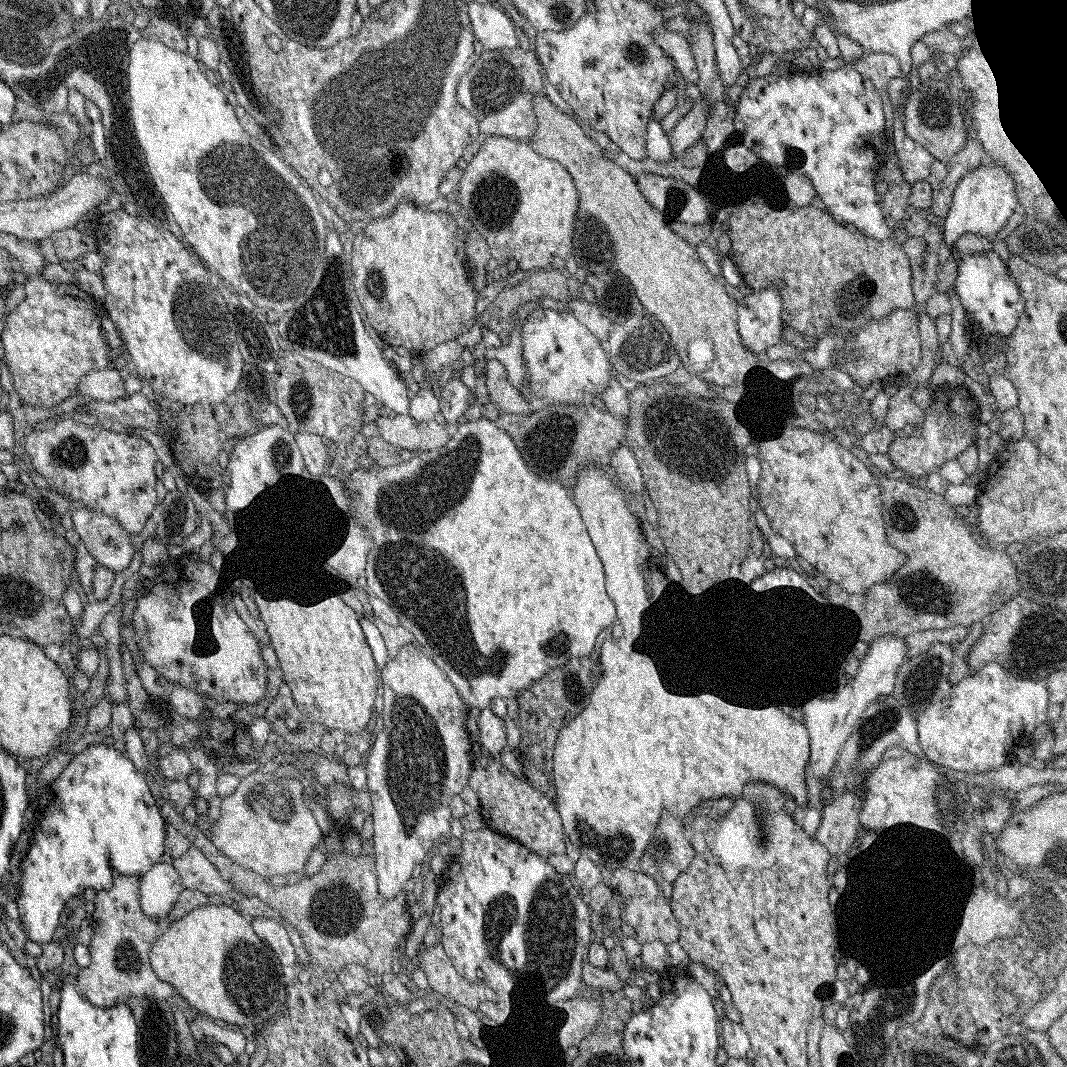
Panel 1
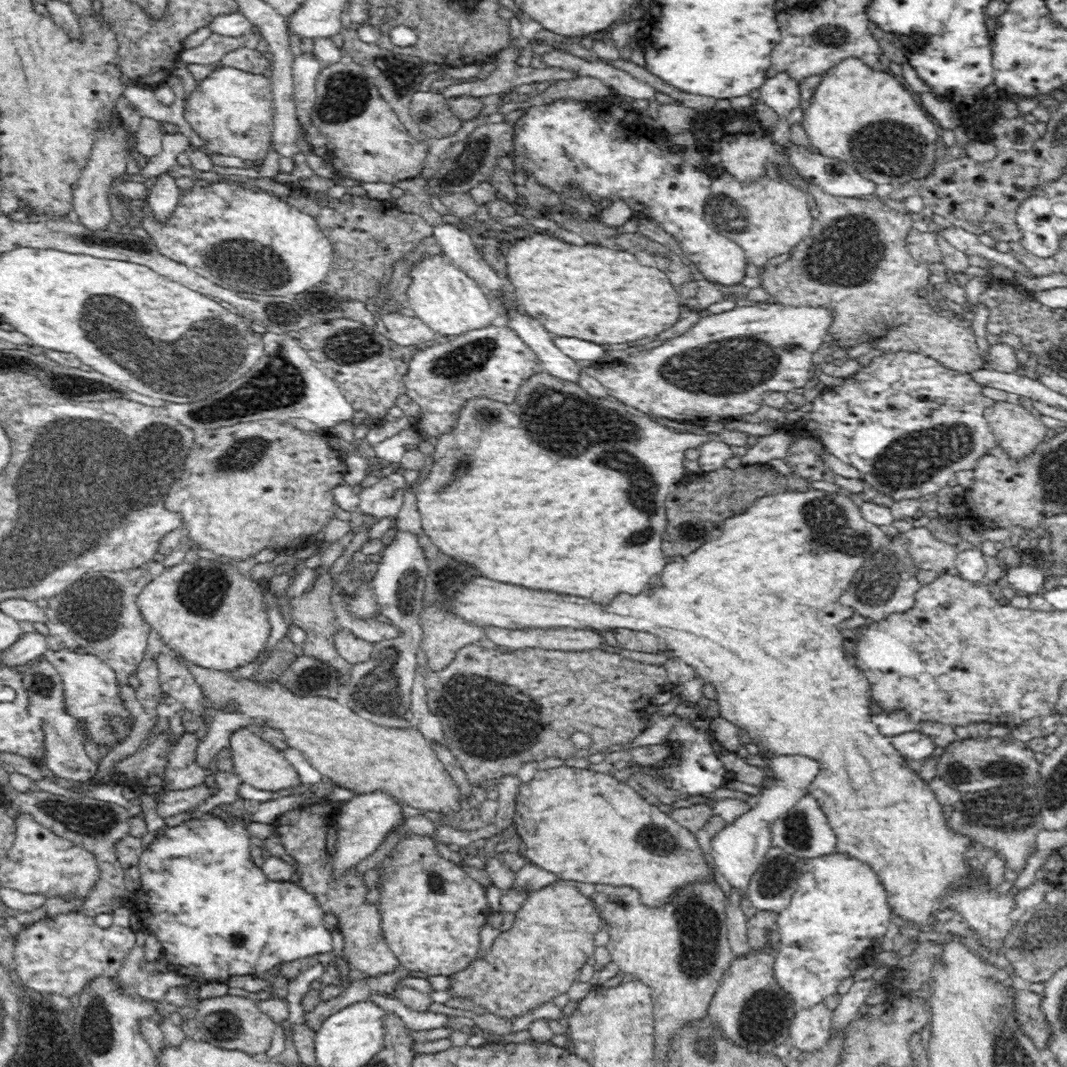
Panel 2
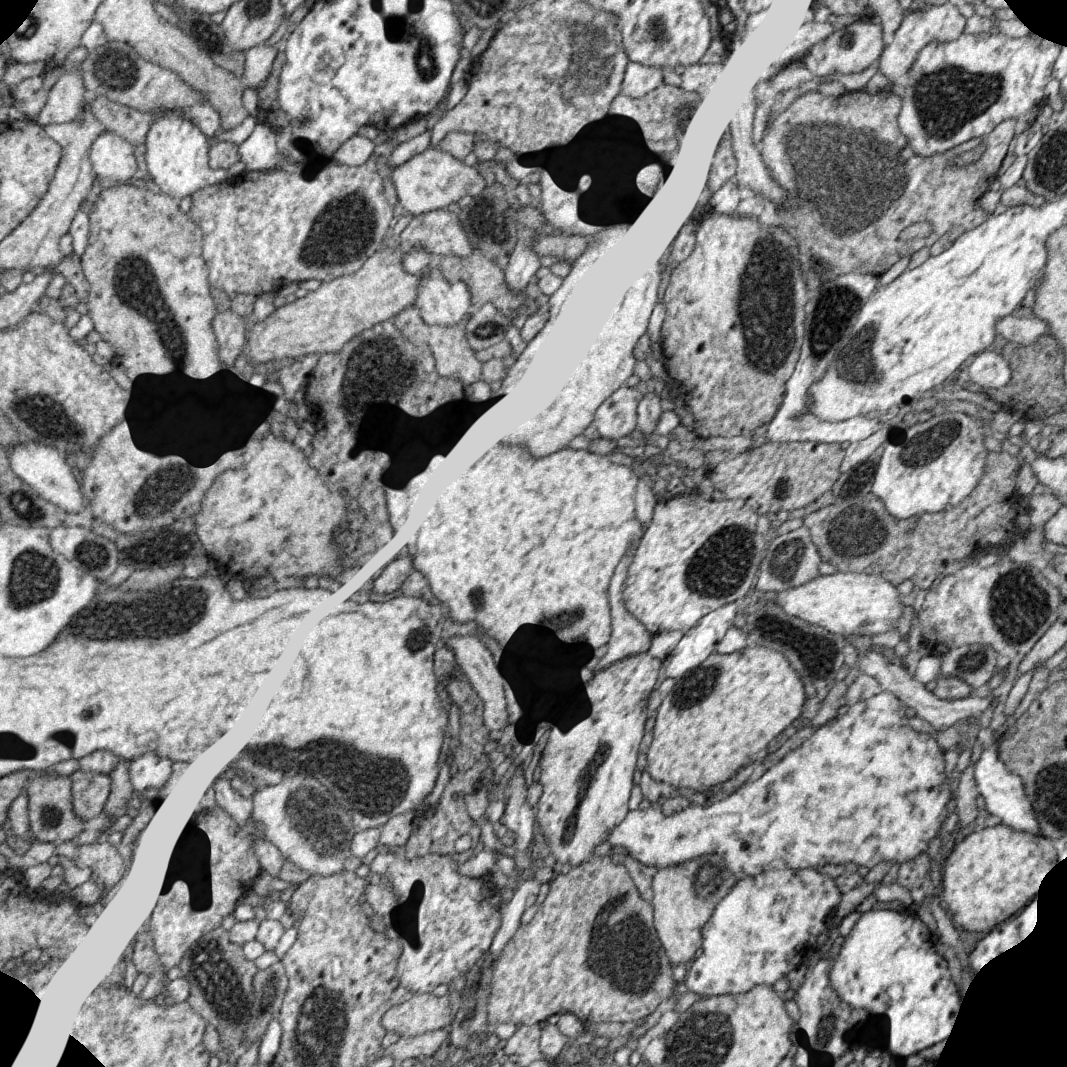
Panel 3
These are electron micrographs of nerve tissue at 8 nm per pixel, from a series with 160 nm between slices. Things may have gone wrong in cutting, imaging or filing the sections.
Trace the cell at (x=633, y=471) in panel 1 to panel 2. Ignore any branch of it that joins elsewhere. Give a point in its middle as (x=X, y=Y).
(x=552, y=639)

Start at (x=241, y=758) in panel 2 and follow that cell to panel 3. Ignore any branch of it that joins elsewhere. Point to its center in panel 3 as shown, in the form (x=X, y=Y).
(x=433, y=180)

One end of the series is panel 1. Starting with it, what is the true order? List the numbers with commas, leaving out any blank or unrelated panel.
1, 2, 3

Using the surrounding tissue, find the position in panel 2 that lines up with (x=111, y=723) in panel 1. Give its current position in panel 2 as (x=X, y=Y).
(x=614, y=79)

